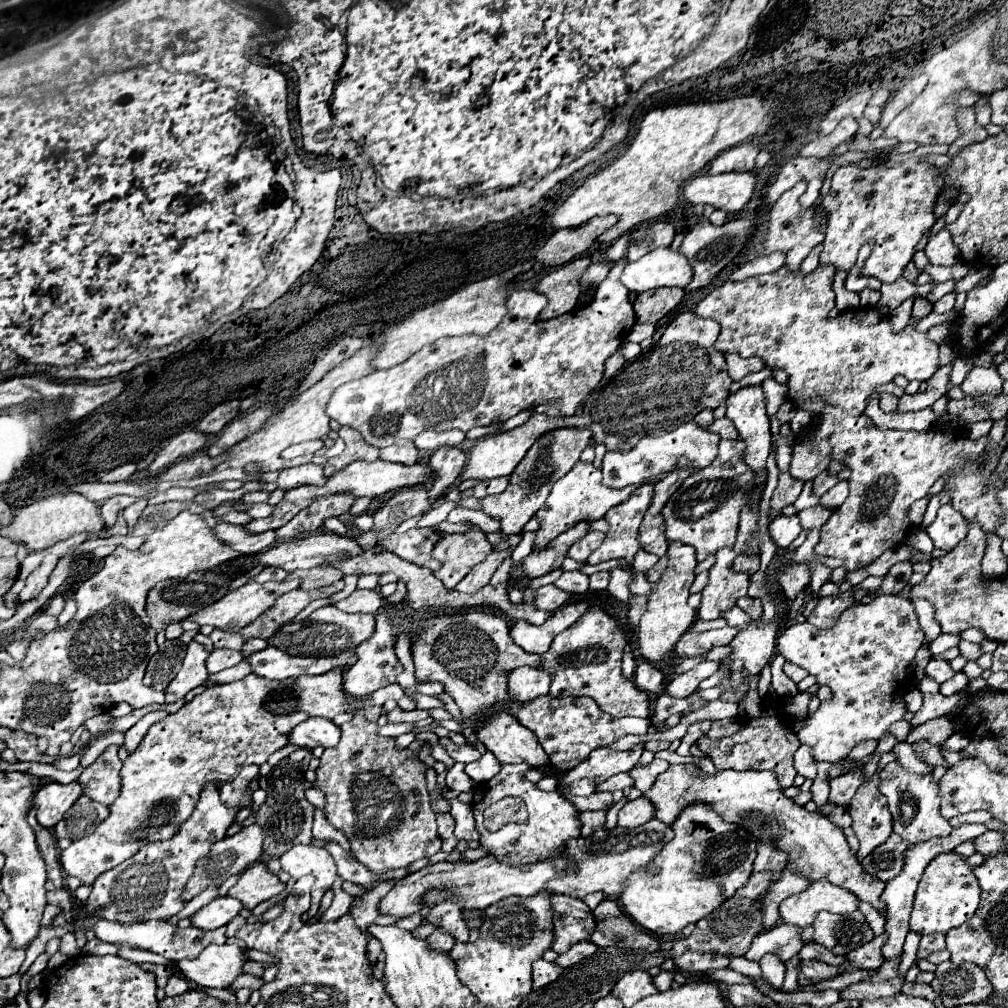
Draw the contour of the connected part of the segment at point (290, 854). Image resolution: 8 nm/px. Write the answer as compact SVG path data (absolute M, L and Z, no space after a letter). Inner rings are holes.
M293 845L281 857L281 867L295 879L307 873L315 875L315 883L311 891L311 909L309 909L309 915L315 917L321 905L321 897L325 895L325 891L333 887L333 881L337 877L337 867L329 851L315 845Z

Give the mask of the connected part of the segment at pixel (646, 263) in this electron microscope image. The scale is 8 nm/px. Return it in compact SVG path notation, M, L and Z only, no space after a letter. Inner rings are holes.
M657 247L641 259L627 263L621 283L635 293L657 287L685 287L693 279L693 269L679 249Z

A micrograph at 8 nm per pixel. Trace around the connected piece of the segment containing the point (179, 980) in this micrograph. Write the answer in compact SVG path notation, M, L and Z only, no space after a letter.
M173 975L173 977L169 979L167 987L165 987L165 993L167 993L169 997L175 997L175 995L181 995L181 993L185 993L187 989L189 989L189 983L187 983L183 977L179 977L179 975Z

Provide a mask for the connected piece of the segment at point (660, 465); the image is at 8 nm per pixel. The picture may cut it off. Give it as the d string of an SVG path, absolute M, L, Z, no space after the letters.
M685 423L677 427L675 431L669 431L661 437L643 437L633 451L629 453L605 453L603 459L603 485L613 489L625 489L629 485L643 485L651 483L659 475L667 475L677 467L681 457L687 457L691 463L691 471L701 471L711 465L713 457L717 457L717 445L719 445L717 433L701 429L697 423Z

